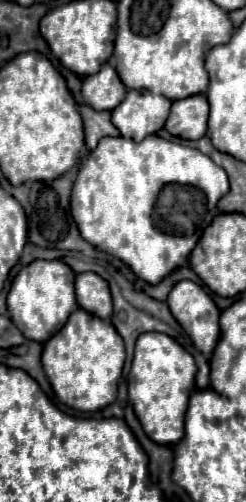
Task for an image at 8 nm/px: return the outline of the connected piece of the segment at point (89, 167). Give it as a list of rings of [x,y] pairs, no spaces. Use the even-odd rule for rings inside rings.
[[[147,136],[143,142],[127,138],[101,138],[97,148],[77,174],[71,194],[71,214],[79,226],[83,240],[95,248],[125,262],[137,278],[159,284],[175,268],[183,266],[199,242],[203,230],[219,214],[217,202],[229,192],[229,178],[221,166],[195,148],[165,140],[161,136]]]

